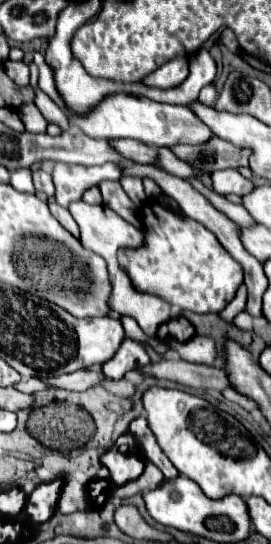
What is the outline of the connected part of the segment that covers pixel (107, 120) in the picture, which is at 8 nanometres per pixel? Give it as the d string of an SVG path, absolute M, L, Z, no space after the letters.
M35 53L35 63L39 67L39 87L69 115L69 123L81 127L83 133L87 133L89 137L95 139L111 139L111 137L131 137L137 141L143 141L147 145L157 145L157 147L171 147L177 143L203 143L207 141L207 137L211 137L213 133L207 129L207 125L203 125L195 113L191 113L191 109L183 107L183 105L167 105L167 103L157 103L151 101L147 97L141 95L125 95L125 93L111 93L107 97L101 99L99 105L95 105L91 109L91 113L83 113L83 115L75 115L67 109L65 101L61 99L57 87L55 87L55 77L53 77L53 69L45 63L41 53Z

